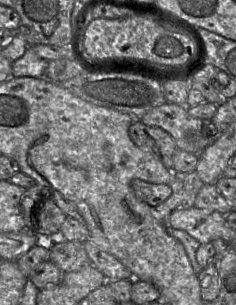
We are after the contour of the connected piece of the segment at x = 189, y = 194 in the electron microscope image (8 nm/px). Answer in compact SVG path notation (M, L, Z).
M196 171L191 173L175 173L174 181L169 184L172 194L161 204L154 207L156 217L165 223L175 210L195 207L196 197L205 185Z

